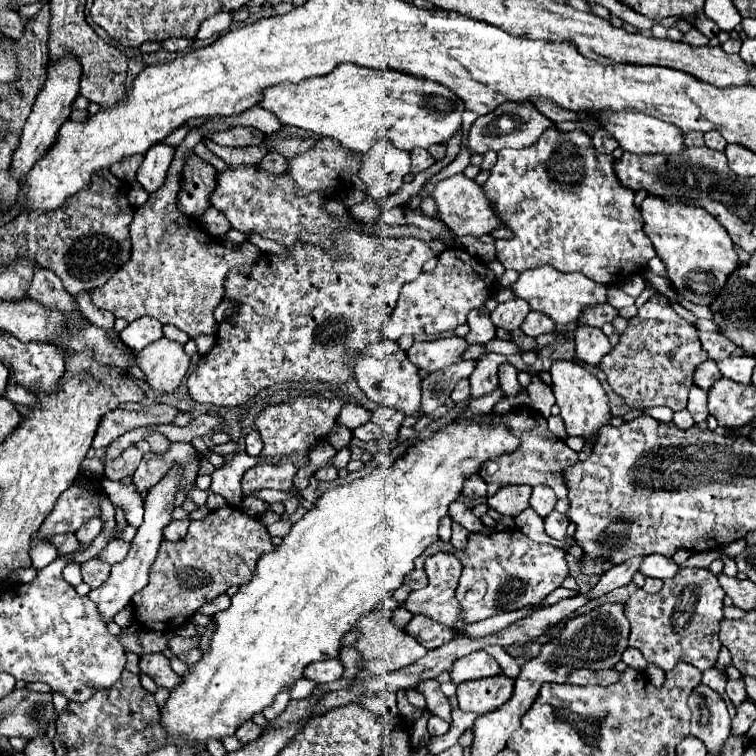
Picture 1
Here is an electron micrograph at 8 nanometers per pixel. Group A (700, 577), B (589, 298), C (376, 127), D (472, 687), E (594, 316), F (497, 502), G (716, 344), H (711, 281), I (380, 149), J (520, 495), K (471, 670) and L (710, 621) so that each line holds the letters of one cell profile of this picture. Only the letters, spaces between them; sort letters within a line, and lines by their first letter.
A L
B
C
D
E
F J
G
H
I
K

